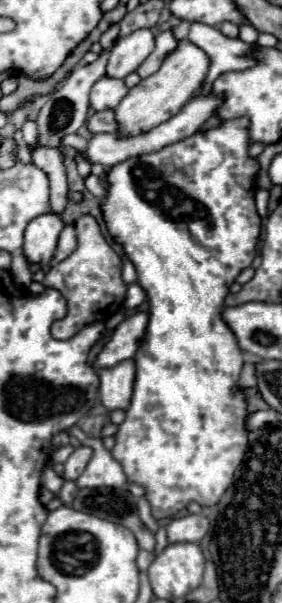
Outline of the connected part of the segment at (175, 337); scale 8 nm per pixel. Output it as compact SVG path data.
M242 117L242 119L224 121L220 127L214 127L204 133L196 133L184 141L172 143L164 147L162 151L136 157L136 159L128 159L112 167L106 177L110 185L108 185L108 195L104 199L104 205L102 205L102 213L106 219L108 231L118 243L122 243L128 259L134 263L138 271L138 283L142 285L142 289L148 293L148 299L150 299L150 323L146 329L146 337L134 357L136 359L136 389L132 395L130 409L126 411L126 421L118 427L112 457L122 465L130 483L144 487L154 519L170 519L192 501L200 503L202 507L216 505L220 497L224 495L224 491L230 487L234 471L242 463L244 453L248 449L248 431L244 425L246 415L248 415L248 403L246 403L244 389L238 385L244 359L242 359L242 351L238 347L234 333L228 329L228 325L224 323L220 315L224 307L224 297L228 295L228 289L230 289L228 285L234 283L234 279L238 277L242 269L250 267L256 255L256 243L260 235L260 217L254 207L254 175L258 171L258 163L256 159L250 159L246 153L248 153L248 119Z

